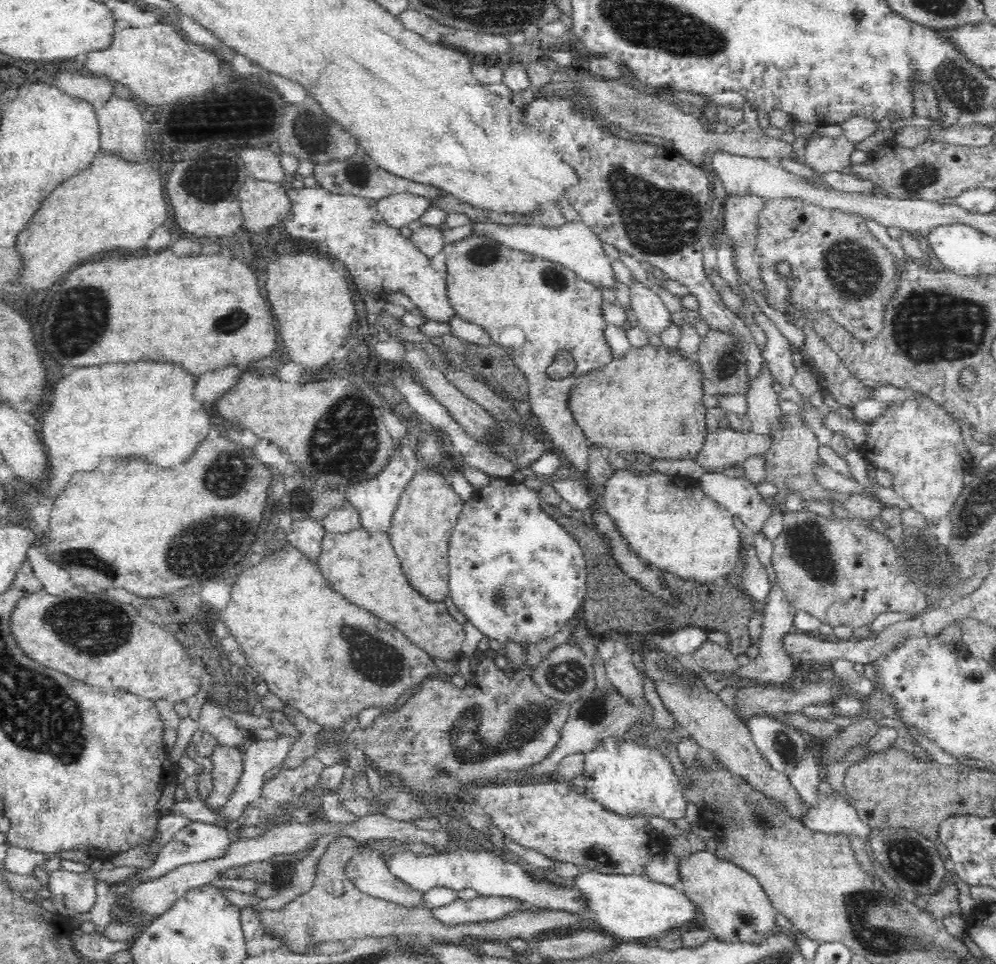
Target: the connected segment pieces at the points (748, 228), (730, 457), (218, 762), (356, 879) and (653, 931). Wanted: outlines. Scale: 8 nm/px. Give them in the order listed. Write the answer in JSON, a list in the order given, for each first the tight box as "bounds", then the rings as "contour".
[{"bounds":[724,195,767,293],"contour":[[[744,195],[744,196],[727,196],[724,199],[724,234],[730,238],[733,244],[734,254],[733,261],[737,268],[741,280],[744,281],[752,290],[759,293],[764,290],[760,273],[760,258],[755,253],[755,243],[757,238],[757,220],[764,204],[767,200],[758,195]]]},{"bounds":[694,428,773,472],"contour":[[[717,428],[707,433],[704,446],[694,458],[706,472],[721,472],[729,466],[739,466],[750,456],[766,456],[773,436],[743,433],[730,428]]]},{"bounds":[206,744,243,812],"contour":[[[218,744],[210,758],[213,763],[213,790],[206,805],[218,812],[230,800],[243,773],[243,751],[240,746]]]},{"bounds":[345,846,423,907],"contour":[[[364,846],[347,862],[345,874],[366,895],[407,907],[422,907],[423,894],[389,871],[377,850]]]},{"bounds":[573,870,699,940],"contour":[[[585,870],[573,884],[587,898],[588,908],[595,915],[601,932],[614,935],[619,940],[649,940],[655,935],[692,922],[699,908],[689,899],[679,885],[650,881],[646,875],[602,874]]]}]

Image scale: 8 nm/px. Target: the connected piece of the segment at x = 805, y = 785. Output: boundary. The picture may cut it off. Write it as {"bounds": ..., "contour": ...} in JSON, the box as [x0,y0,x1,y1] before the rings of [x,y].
{"bounds":[789,748,819,808],"contour":[[[810,748],[805,749],[802,761],[799,760],[796,768],[789,774],[789,779],[799,792],[803,802],[807,804],[807,808],[814,808],[818,802],[818,766],[819,761],[816,756],[810,752]]]}

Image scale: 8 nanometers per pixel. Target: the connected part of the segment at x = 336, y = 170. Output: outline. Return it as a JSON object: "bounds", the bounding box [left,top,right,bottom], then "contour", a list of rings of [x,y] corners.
{"bounds":[312,153,448,201],"contour":[[[354,153],[352,156],[344,158],[344,160],[315,163],[312,174],[317,179],[318,186],[325,188],[328,192],[338,195],[358,196],[364,199],[373,199],[374,201],[404,192],[426,197],[428,200],[448,195],[445,190],[440,190],[440,187],[436,188],[432,184],[422,184],[418,181],[408,180],[380,168],[368,153]]]}

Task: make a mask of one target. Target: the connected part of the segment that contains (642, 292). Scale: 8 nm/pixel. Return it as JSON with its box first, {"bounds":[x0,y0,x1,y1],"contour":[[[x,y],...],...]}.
{"bounds":[629,279,673,336],"contour":[[[634,279],[634,284],[629,288],[631,308],[637,314],[637,324],[644,332],[651,332],[657,336],[673,324],[671,312],[668,311],[663,300],[652,292],[646,284]]]}

